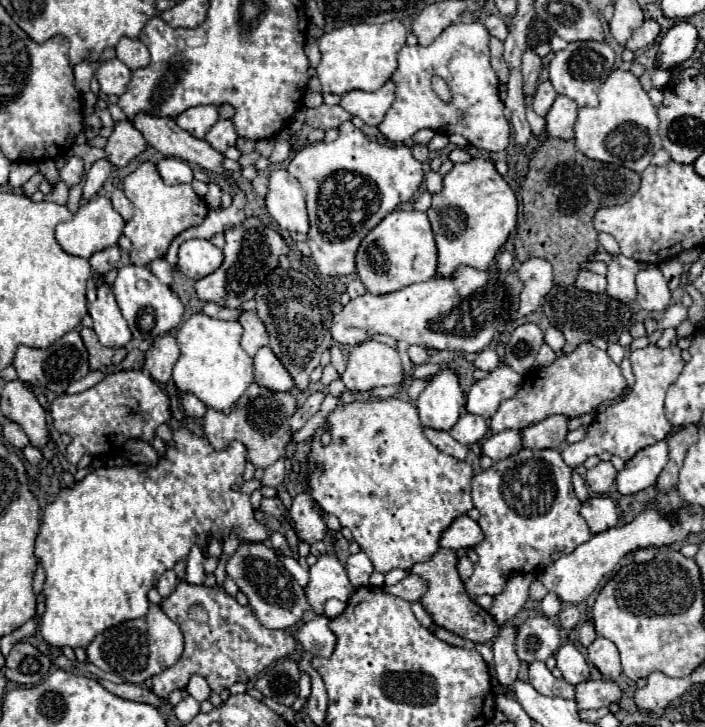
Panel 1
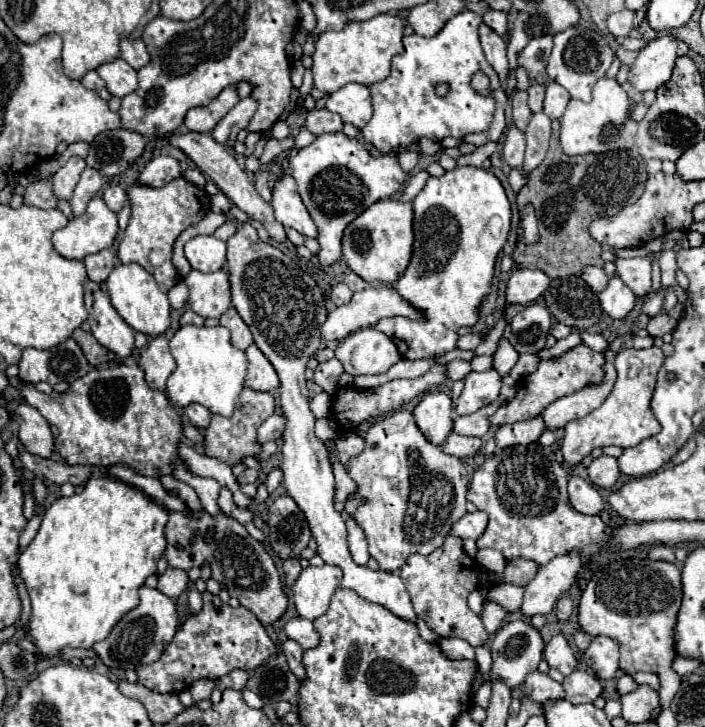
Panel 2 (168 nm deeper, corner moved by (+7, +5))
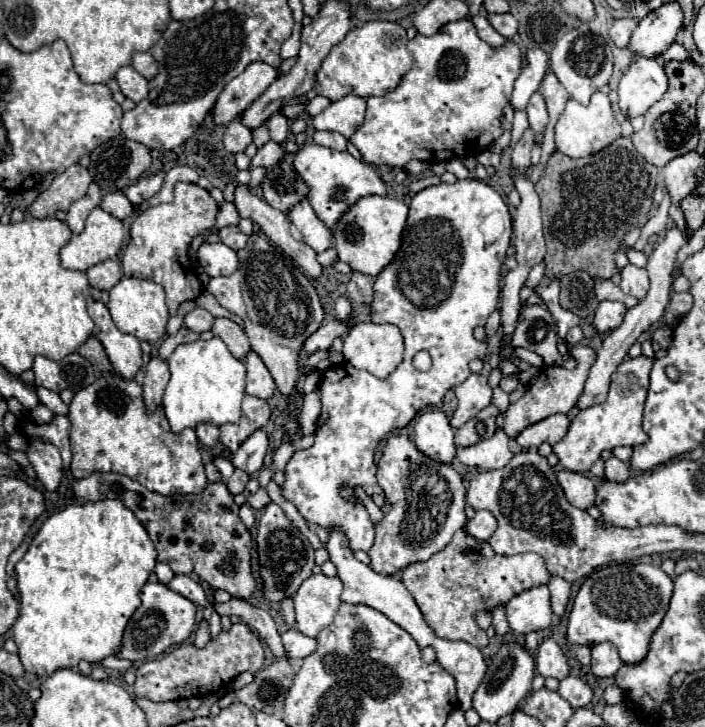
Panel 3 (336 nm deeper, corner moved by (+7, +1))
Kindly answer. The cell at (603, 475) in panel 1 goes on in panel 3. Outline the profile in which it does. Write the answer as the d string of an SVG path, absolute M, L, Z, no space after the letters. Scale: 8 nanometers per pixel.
M611 457L605 461L605 479L609 481L625 481L631 477L631 467L617 457Z

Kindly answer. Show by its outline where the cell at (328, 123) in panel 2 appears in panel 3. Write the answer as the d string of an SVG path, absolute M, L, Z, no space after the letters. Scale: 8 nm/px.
M315 131L313 133L313 141L317 145L335 149L335 151L347 151L347 139L341 133L333 133L333 131Z

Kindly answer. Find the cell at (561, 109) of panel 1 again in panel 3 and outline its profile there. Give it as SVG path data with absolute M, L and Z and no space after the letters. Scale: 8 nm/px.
M547 73L541 83L541 95L545 97L551 123L555 123L561 117L565 103L569 101L569 93L565 91L565 87L559 83L559 79L553 73Z

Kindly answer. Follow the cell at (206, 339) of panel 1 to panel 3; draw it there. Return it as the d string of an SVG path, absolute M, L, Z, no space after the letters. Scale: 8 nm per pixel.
M197 339L179 345L169 357L169 371L171 379L163 397L163 411L173 433L181 433L187 427L195 429L197 423L213 423L217 427L239 423L245 395L245 365L229 353L221 339Z

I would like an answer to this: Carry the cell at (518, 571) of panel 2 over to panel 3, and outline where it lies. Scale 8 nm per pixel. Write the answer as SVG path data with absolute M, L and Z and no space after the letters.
M459 529L453 541L433 557L421 563L413 563L403 569L403 585L415 597L421 613L433 631L443 639L461 639L479 649L487 647L489 637L475 623L477 611L489 611L499 605L505 605L511 597L521 591L547 585L551 575L545 567L545 561L537 553L521 555L495 555L491 559L467 547L467 533Z

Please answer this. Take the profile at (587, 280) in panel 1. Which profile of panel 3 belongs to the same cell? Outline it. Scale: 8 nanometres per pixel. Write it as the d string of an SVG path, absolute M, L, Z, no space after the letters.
M595 279L595 295L599 301L621 301L627 309L637 305L637 299L623 293L617 285L613 285L609 279Z

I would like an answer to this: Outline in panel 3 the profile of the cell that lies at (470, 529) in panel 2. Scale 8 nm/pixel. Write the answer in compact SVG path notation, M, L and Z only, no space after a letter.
M477 511L475 517L465 525L465 531L479 541L487 541L497 529L497 519L491 511Z

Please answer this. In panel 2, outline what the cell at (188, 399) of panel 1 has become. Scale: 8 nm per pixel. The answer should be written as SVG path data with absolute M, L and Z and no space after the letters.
M197 403L185 407L185 415L189 417L189 421L191 421L193 425L197 425L197 427L201 427L201 429L205 429L205 427L209 425L209 419L211 419L209 409L205 409L203 405L197 405Z

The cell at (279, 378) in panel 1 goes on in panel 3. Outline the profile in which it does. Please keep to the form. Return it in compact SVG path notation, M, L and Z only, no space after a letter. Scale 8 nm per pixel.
M251 351L245 357L245 367L247 367L247 395L269 399L275 393L275 381L265 363L261 361L261 357Z

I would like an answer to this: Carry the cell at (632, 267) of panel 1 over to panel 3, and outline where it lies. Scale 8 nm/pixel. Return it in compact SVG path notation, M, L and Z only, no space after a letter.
M601 301L597 311L595 311L595 319L593 319L593 327L597 329L597 333L607 333L613 331L621 325L623 317L625 317L625 305L619 301Z

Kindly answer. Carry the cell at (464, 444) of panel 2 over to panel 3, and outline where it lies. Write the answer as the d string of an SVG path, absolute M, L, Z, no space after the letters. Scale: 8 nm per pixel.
M499 429L489 441L479 441L477 445L457 451L457 459L469 467L481 467L483 471L501 469L509 463L513 451L509 449L509 437Z

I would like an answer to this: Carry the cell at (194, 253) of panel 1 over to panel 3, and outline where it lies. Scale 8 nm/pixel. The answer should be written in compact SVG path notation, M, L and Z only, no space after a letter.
M203 243L197 251L197 257L209 277L231 275L239 267L237 253L225 243Z

